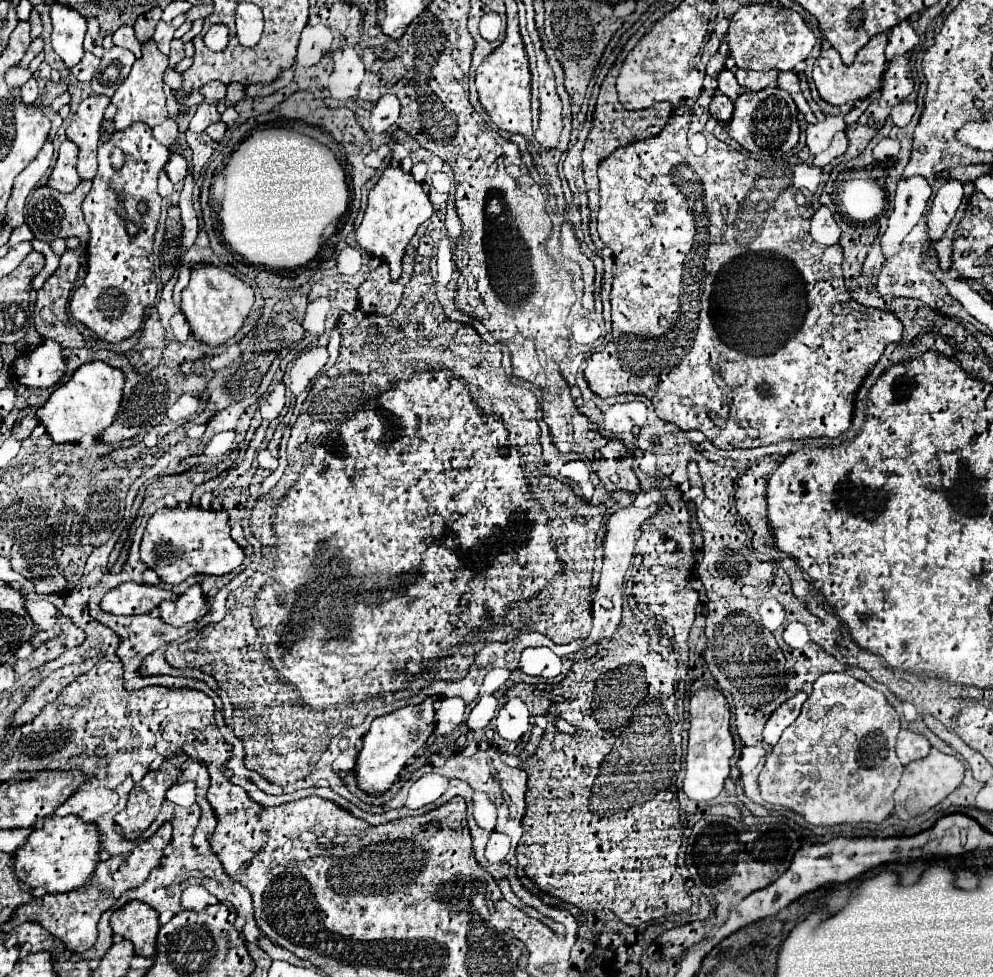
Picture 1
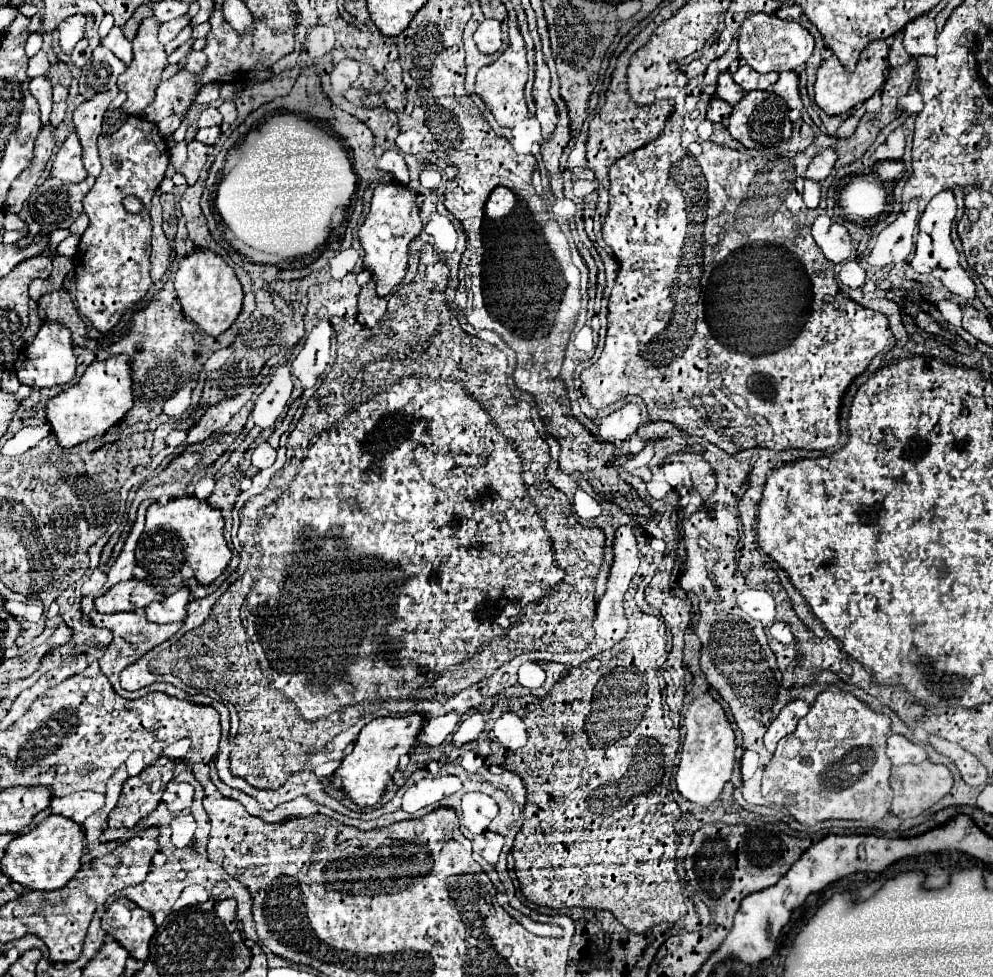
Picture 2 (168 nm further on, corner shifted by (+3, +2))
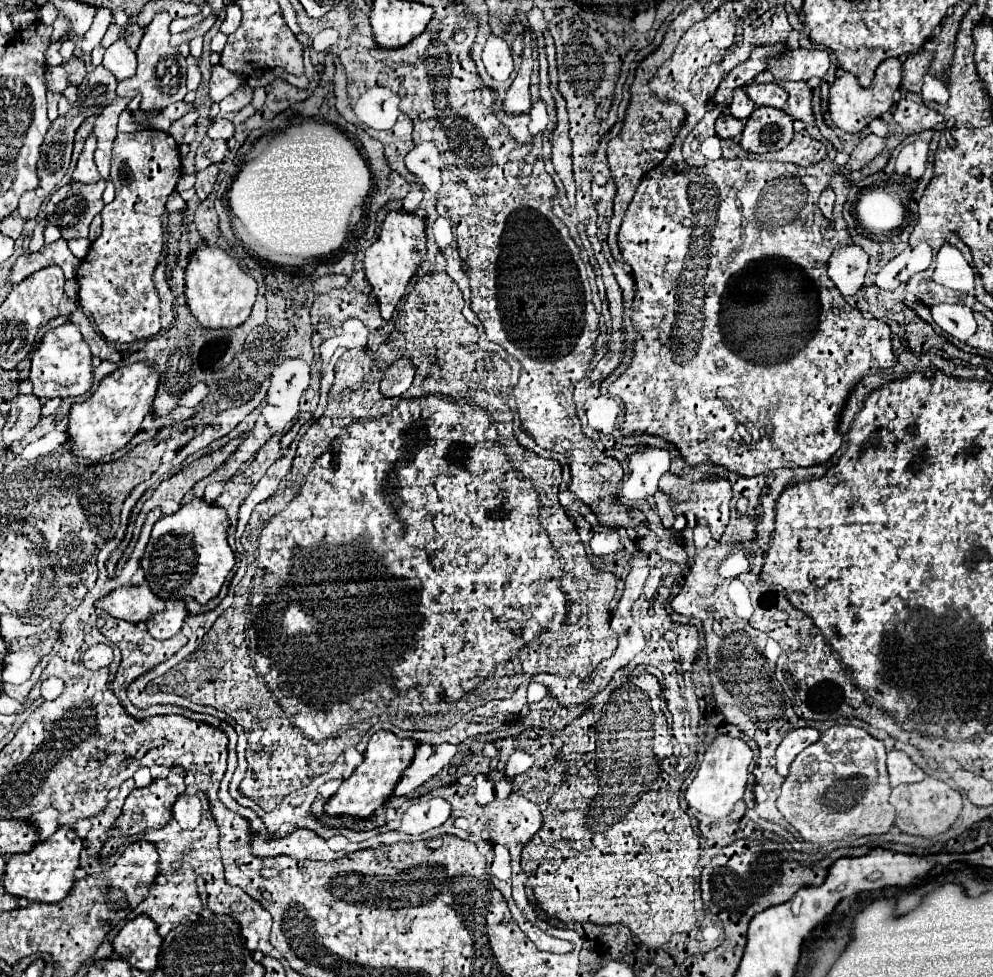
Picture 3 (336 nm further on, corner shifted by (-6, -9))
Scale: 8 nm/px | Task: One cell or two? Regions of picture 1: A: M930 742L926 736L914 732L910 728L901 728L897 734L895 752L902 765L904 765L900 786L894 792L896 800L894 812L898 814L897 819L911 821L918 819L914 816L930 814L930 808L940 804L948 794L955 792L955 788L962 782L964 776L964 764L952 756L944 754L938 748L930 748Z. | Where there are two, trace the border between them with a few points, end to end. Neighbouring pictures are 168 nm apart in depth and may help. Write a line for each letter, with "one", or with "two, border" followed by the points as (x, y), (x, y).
A: two, border (930, 748), (923, 757), (909, 761), (904, 765)

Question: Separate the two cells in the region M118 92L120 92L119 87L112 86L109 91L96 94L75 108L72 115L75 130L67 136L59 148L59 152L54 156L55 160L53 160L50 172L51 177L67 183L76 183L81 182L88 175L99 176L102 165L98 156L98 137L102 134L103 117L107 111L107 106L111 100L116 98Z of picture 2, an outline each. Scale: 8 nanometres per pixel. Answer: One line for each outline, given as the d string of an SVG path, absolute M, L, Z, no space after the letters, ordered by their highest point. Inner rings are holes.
M112 86L109 91L96 94L79 104L73 112L77 137L82 144L82 162L88 175L99 176L102 165L98 156L98 137L102 134L104 116L111 100L114 100L119 87Z
M71 132L54 156L50 175L67 183L76 183L88 176L82 162L82 144L76 132Z

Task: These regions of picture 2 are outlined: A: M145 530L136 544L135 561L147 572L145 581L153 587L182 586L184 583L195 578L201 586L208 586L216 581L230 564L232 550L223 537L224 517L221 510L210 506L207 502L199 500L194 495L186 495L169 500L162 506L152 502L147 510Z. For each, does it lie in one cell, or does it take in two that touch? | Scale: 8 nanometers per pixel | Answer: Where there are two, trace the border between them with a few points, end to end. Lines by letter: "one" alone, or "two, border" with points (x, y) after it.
A: one

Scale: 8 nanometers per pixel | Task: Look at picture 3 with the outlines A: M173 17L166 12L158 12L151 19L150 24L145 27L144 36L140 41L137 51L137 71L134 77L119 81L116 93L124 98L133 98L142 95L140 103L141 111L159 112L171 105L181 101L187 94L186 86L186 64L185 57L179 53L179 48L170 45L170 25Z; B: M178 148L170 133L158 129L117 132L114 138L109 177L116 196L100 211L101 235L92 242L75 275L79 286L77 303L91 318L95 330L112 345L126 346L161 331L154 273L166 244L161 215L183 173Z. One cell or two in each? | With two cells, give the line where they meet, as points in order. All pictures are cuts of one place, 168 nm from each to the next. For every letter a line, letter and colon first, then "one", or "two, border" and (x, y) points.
A: one
B: one

